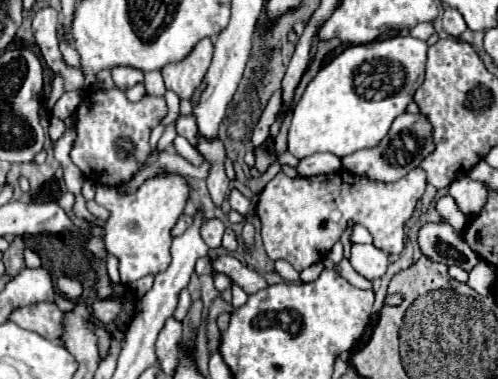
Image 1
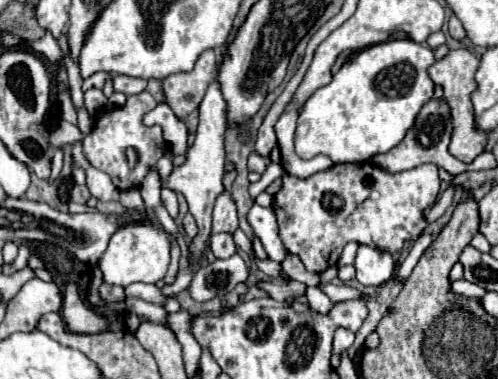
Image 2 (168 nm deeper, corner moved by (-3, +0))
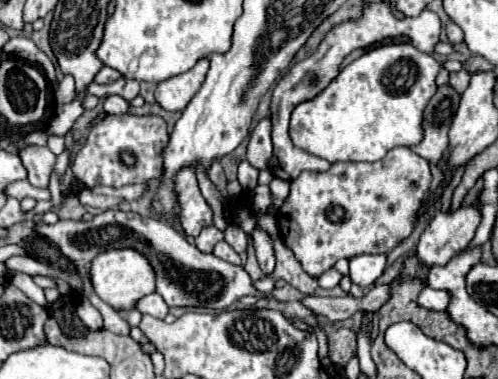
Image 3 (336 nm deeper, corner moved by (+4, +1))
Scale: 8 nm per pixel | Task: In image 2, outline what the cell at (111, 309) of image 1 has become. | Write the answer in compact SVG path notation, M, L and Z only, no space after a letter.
M64 282L62 298L62 316L68 324L68 330L76 334L98 334L108 328L108 318L94 306L82 302L74 282Z

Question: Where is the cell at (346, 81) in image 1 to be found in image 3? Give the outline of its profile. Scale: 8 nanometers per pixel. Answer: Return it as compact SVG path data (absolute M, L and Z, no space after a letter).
M411 43L401 45L381 45L347 65L331 85L317 95L315 99L301 103L291 117L291 139L295 147L327 159L335 161L379 161L393 147L407 145L413 147L421 143L423 137L423 111L433 93L437 91L435 77L441 65L427 53L421 53Z

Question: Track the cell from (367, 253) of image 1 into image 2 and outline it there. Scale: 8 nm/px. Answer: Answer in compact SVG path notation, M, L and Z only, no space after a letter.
M360 246L356 254L356 280L364 286L380 286L394 276L394 258L388 252Z

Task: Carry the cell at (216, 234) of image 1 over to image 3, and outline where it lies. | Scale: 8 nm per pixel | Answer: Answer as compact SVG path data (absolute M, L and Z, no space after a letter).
M219 241L219 243L215 245L213 255L217 255L217 257L223 259L223 261L229 261L229 263L233 263L233 265L241 265L239 255L237 255L237 253L233 251L233 247L231 247L229 243L225 243L225 241Z

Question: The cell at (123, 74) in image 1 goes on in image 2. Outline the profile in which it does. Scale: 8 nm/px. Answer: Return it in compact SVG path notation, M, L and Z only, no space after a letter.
M114 76L114 90L122 92L126 96L140 94L146 90L146 80L144 78L132 78L132 76Z

